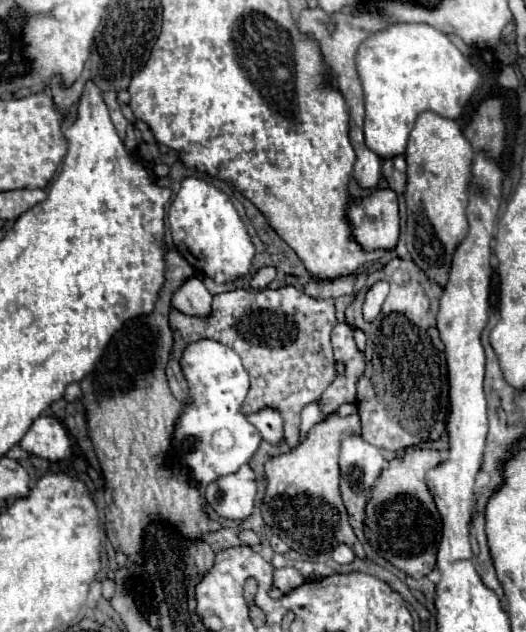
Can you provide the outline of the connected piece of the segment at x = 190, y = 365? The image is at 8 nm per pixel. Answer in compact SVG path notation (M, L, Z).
M201 339L201 341L191 343L183 351L181 363L183 363L183 371L185 371L193 401L191 401L191 405L183 407L183 413L175 427L175 457L171 457L171 463L187 465L193 479L199 481L199 485L207 487L217 477L235 473L241 465L249 463L249 459L255 455L255 451L261 443L261 435L241 413L241 403L249 391L249 375L243 369L241 357L231 347L227 347L219 341L211 341L211 339Z

